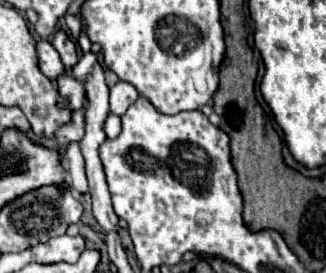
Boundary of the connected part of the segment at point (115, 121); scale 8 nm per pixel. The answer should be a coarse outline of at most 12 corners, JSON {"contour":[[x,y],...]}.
{"contour":[[109,113],[105,121],[107,139],[121,133],[121,119]]}

